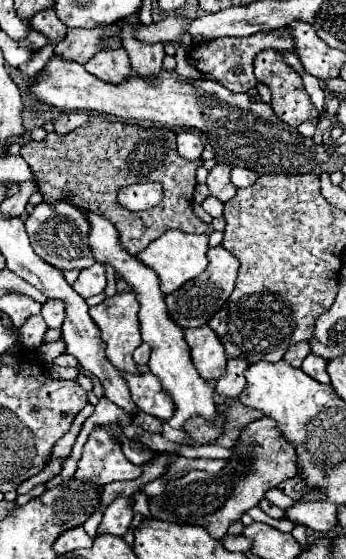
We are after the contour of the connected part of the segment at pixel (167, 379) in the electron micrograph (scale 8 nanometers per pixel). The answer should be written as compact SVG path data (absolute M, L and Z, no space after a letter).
M85 210L85 216L89 218L89 226L91 226L91 234L89 234L89 248L93 252L93 258L101 264L109 264L115 268L115 272L129 284L129 288L135 292L137 302L139 302L139 330L141 330L141 338L143 342L147 342L151 346L151 360L149 360L149 368L151 372L161 380L163 388L171 394L177 410L175 416L169 420L171 428L183 428L185 420L201 414L205 420L213 420L217 414L217 406L213 402L213 386L201 378L201 374L197 374L197 368L191 362L191 354L189 354L189 346L183 338L183 330L169 318L167 314L167 304L165 304L165 294L159 288L159 278L157 274L145 266L139 258L131 256L119 242L119 232L117 228L107 220L101 218L99 214L93 214L91 210Z

